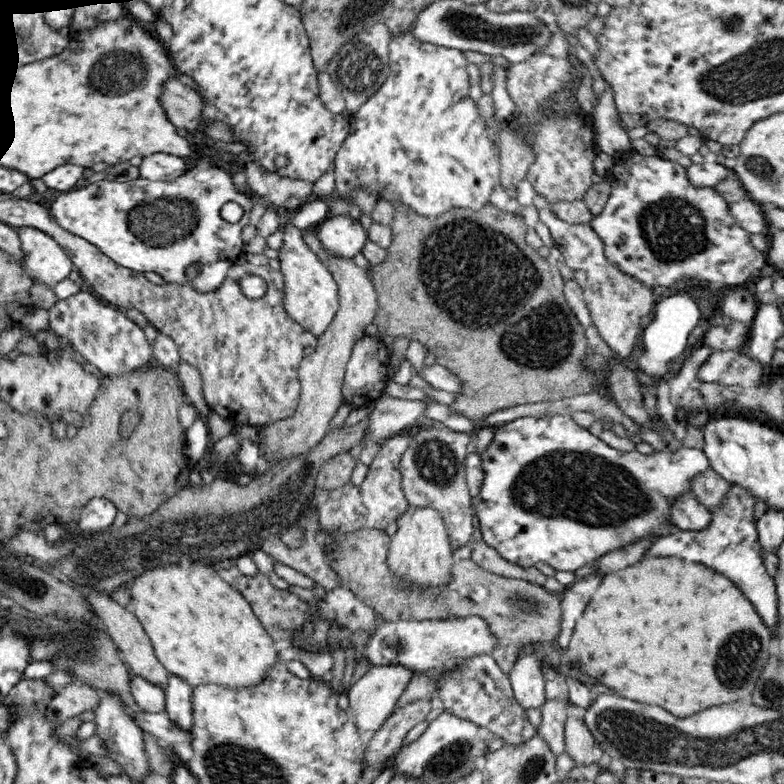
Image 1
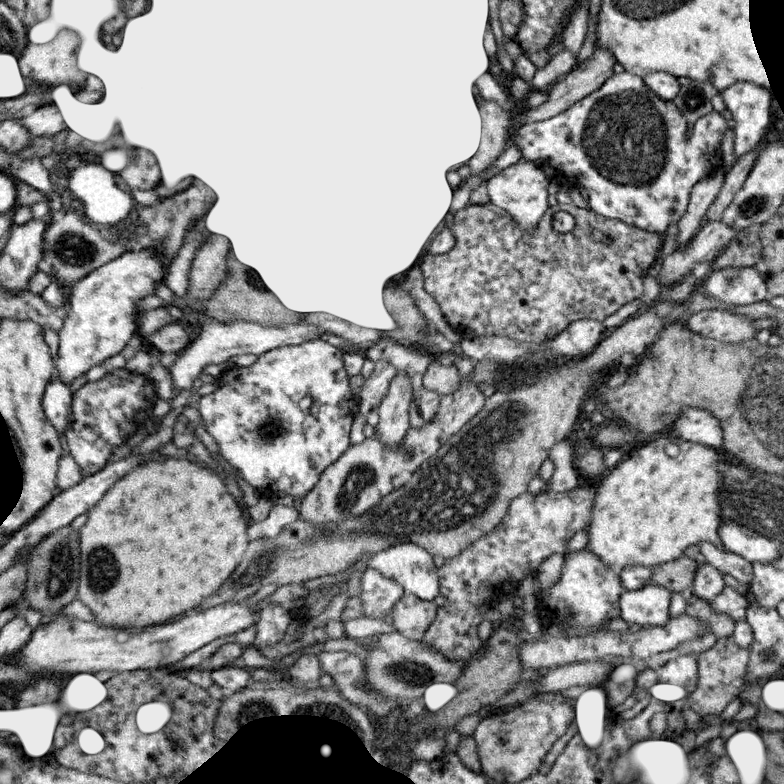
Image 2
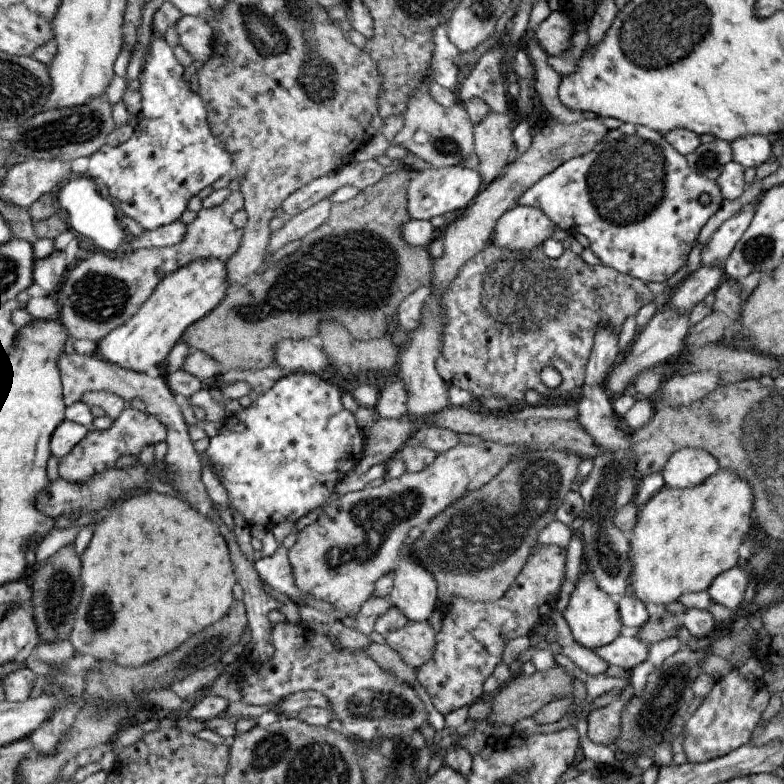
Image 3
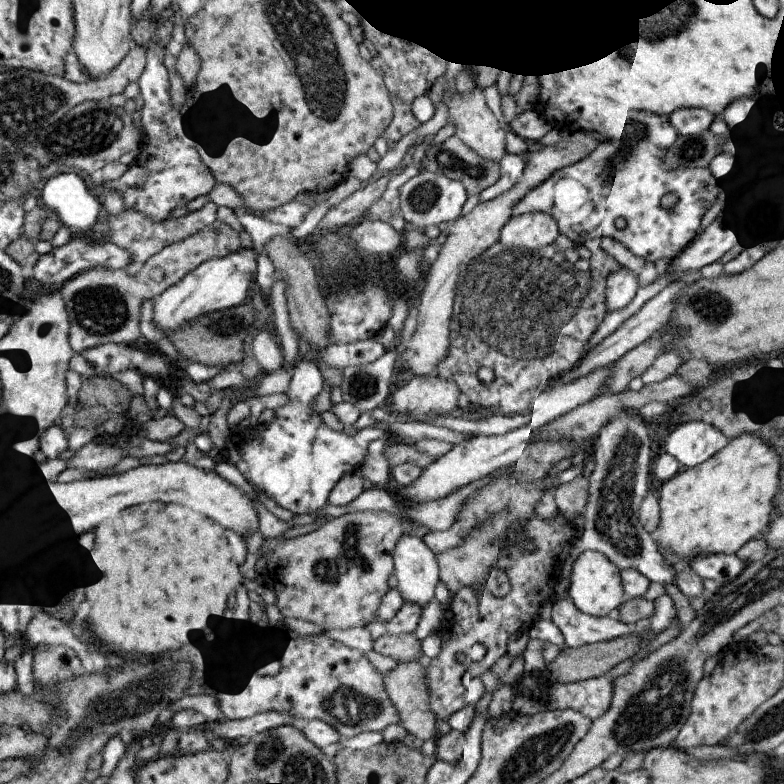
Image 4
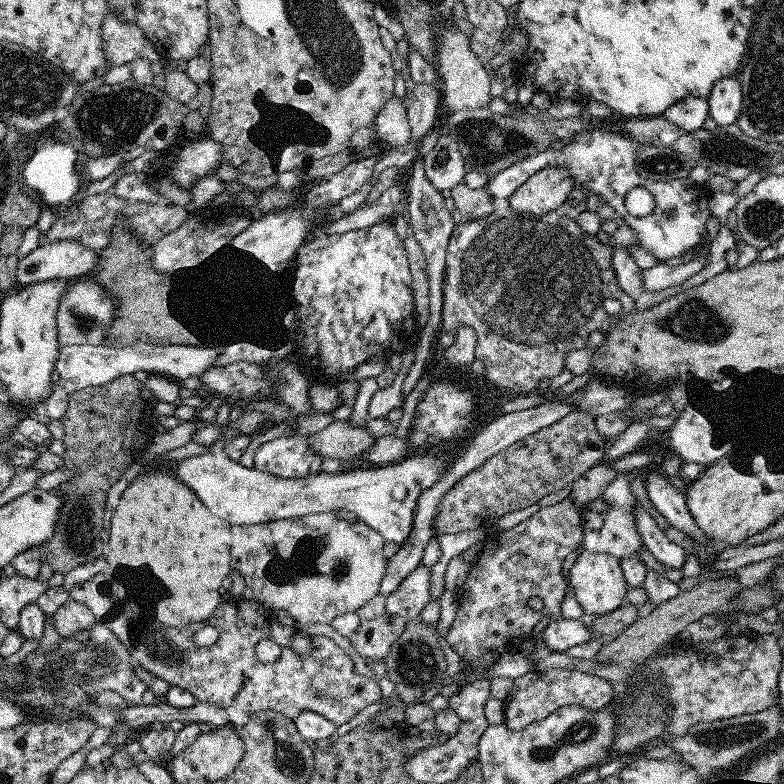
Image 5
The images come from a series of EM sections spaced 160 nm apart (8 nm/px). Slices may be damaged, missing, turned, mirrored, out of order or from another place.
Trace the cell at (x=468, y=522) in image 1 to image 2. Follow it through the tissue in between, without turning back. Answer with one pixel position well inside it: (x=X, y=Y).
(x=375, y=389)

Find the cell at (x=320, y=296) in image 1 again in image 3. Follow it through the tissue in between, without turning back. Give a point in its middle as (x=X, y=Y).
(x=521, y=228)

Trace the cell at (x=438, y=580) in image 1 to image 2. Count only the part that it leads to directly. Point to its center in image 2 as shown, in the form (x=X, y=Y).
(x=393, y=411)

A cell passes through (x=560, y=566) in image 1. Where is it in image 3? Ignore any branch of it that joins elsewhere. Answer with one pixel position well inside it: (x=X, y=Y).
(x=280, y=459)

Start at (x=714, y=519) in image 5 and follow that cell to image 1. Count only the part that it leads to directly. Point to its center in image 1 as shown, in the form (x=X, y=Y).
(x=201, y=629)

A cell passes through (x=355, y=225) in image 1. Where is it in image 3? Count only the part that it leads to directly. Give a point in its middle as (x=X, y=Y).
(x=431, y=192)

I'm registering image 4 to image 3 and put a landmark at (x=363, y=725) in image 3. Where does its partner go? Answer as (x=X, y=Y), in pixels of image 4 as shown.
(x=360, y=739)

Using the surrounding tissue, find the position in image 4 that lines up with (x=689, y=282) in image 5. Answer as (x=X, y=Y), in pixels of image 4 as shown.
(x=679, y=272)

